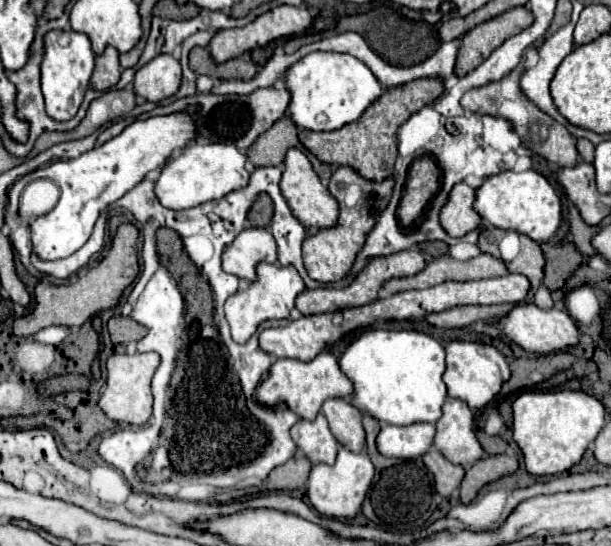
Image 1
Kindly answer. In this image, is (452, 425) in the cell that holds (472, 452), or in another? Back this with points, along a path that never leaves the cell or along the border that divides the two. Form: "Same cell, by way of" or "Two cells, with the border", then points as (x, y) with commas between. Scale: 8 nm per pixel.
Same cell, by way of (463, 437)

